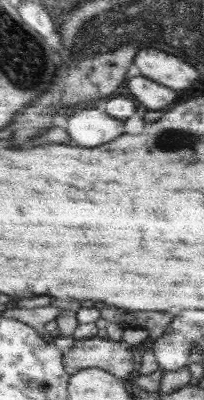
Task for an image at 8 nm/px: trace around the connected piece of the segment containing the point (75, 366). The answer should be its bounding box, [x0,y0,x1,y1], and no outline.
[63,335,135,379]

